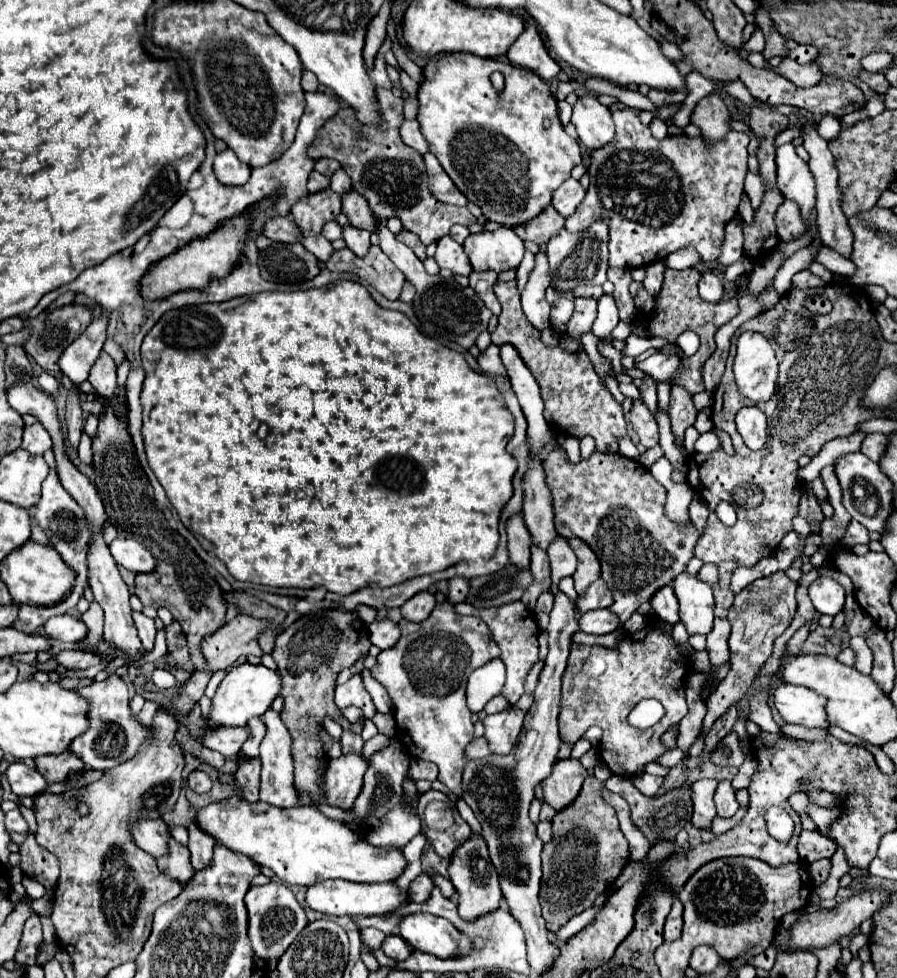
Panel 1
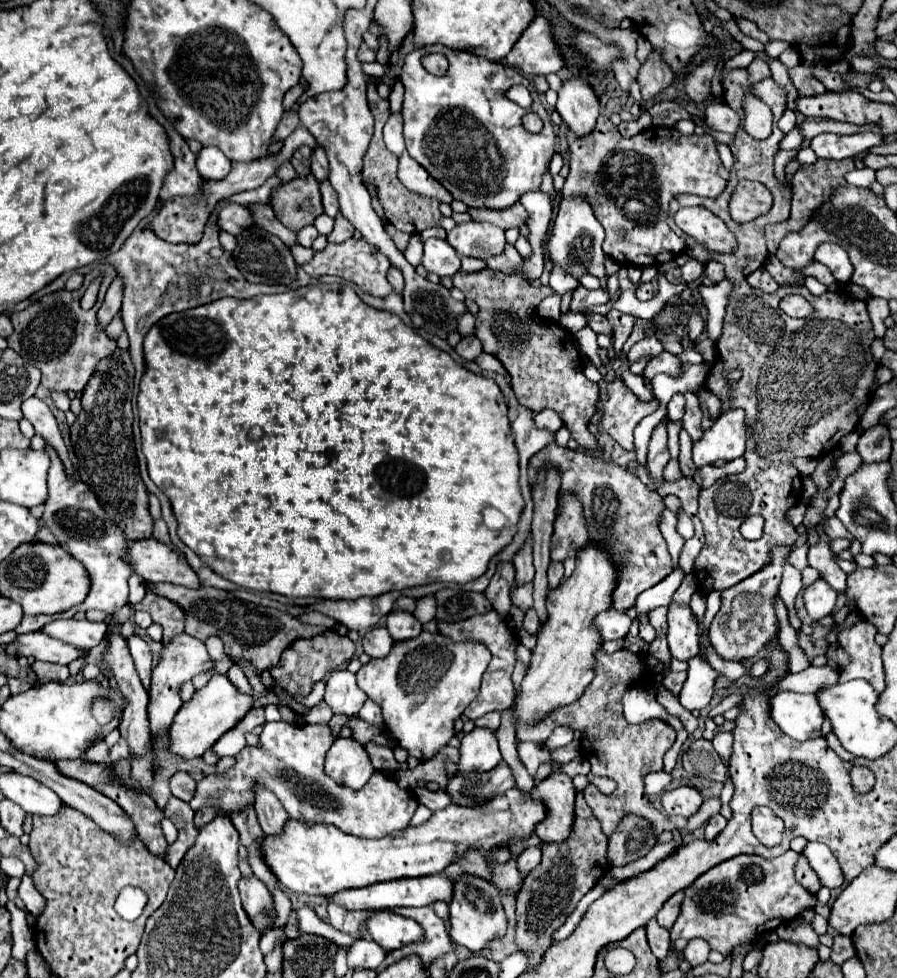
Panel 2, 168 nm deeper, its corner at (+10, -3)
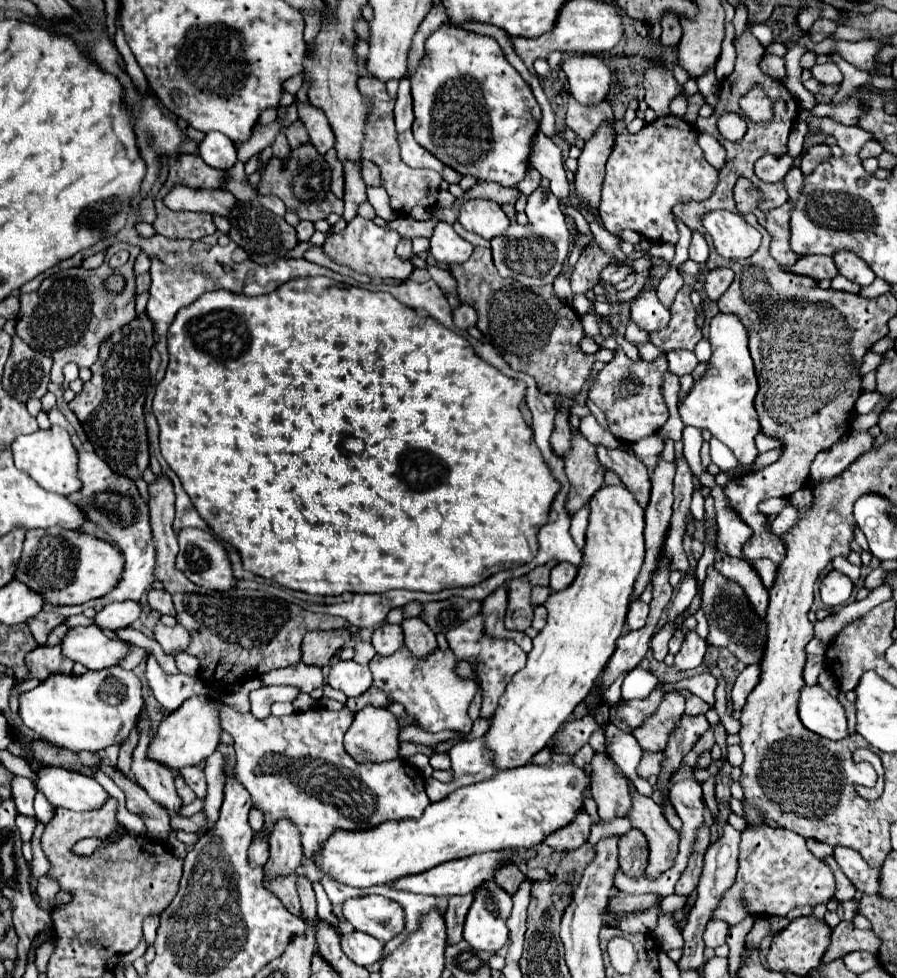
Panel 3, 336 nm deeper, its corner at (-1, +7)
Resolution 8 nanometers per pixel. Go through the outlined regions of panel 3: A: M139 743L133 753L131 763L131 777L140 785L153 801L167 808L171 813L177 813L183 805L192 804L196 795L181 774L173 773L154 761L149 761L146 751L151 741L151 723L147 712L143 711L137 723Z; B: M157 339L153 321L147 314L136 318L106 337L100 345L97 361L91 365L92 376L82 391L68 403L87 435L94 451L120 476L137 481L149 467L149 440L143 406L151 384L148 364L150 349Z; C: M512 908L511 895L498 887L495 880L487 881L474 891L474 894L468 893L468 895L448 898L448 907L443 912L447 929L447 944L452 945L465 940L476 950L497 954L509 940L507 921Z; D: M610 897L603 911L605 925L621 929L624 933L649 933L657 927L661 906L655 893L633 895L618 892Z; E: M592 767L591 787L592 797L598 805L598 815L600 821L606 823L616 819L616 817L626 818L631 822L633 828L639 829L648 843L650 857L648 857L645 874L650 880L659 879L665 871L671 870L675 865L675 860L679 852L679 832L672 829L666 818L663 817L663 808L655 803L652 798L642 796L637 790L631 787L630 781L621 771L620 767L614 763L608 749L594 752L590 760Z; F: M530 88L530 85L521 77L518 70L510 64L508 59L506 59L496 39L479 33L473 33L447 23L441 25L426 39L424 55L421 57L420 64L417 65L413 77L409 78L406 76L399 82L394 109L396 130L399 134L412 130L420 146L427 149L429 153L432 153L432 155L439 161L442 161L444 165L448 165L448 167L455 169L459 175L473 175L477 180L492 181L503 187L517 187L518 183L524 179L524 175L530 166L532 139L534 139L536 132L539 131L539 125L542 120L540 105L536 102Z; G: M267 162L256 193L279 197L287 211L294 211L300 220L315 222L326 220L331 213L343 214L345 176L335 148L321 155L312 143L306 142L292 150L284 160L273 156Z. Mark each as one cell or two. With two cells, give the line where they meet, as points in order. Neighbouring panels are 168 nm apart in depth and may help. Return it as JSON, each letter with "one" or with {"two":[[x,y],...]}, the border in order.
{"A":{"two":[[175,774],[174,788],[183,804]]},"B":"one","C":{"two":[[474,894],[474,900],[467,910],[462,927],[463,939]]},"D":{"two":[[658,902],[647,908],[625,913],[617,913],[607,908]]},"E":{"two":[[632,788],[629,791],[631,806],[628,809],[627,816]]},"F":{"two":[[409,78],[414,115],[411,129]]},"G":{"two":[[325,155],[324,158],[330,170],[330,189],[342,199]]}}

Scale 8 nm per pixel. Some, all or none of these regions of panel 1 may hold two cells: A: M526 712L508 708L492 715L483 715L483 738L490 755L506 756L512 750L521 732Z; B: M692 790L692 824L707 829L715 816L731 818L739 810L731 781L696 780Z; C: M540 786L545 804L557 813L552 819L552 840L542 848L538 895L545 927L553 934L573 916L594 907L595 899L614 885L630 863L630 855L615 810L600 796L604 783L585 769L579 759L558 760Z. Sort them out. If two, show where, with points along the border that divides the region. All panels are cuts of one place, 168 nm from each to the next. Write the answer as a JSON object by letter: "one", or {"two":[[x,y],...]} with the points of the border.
{"A":"one","B":{"two":[[719,782],[713,795],[716,815]]},"C":{"two":[[590,773],[583,780],[577,797],[567,807],[556,812]]}}

